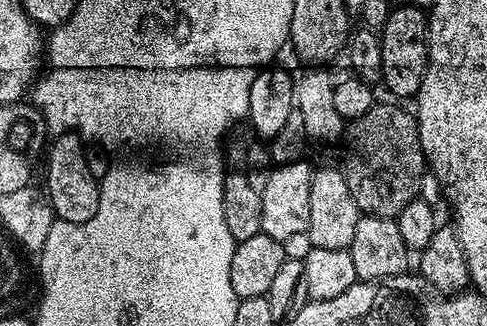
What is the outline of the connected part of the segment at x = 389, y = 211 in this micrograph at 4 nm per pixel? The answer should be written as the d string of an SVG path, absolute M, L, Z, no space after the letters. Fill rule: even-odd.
M372 103L345 129L347 154L343 157L341 172L349 183L353 203L357 203L360 214L369 217L398 218L399 213L416 201L421 193L425 158L416 114L406 113L399 106L402 104L391 104L395 105Z

